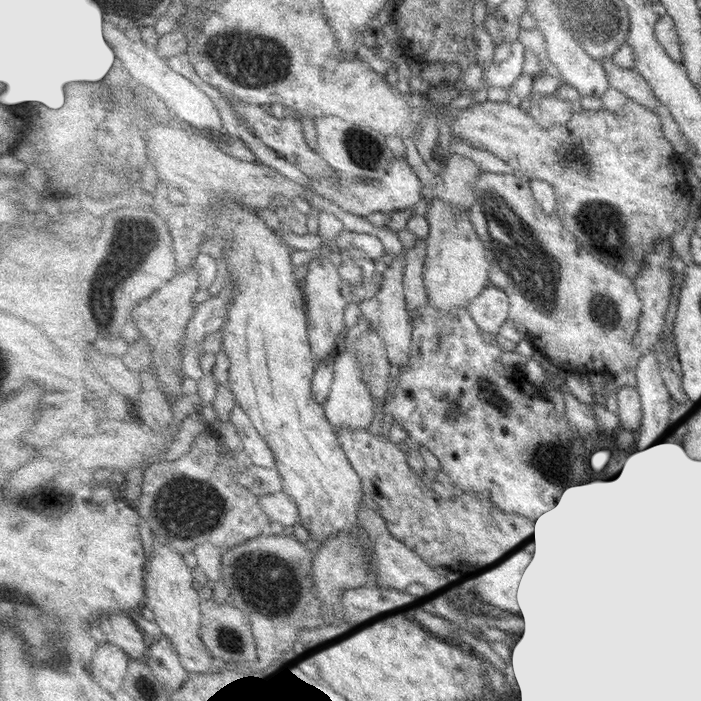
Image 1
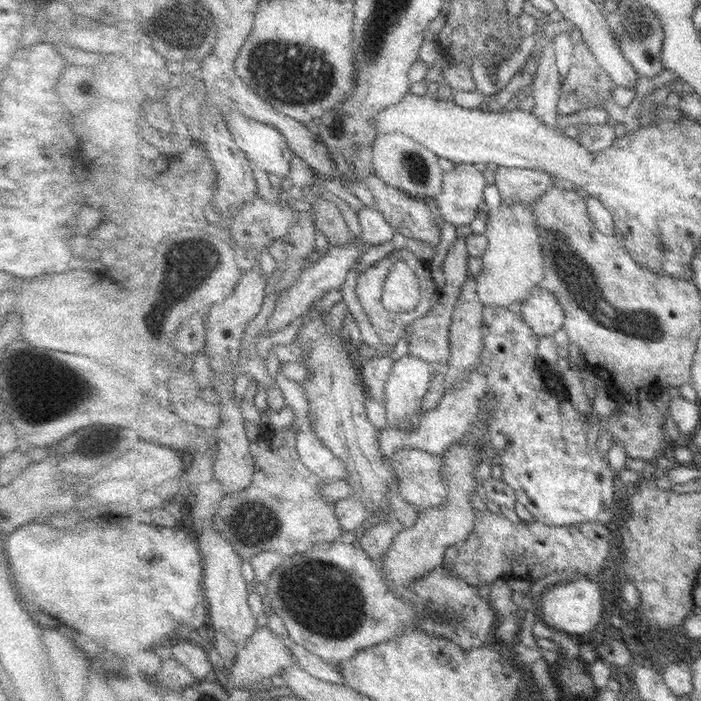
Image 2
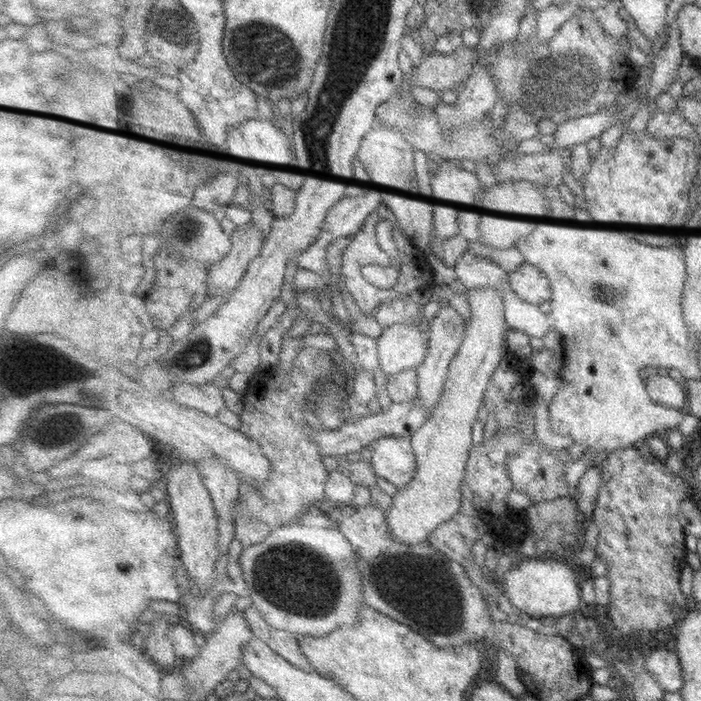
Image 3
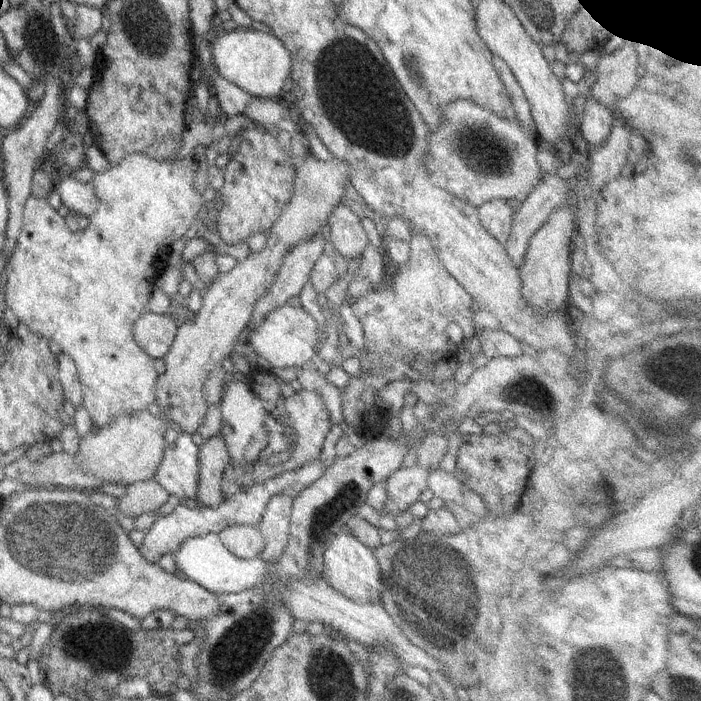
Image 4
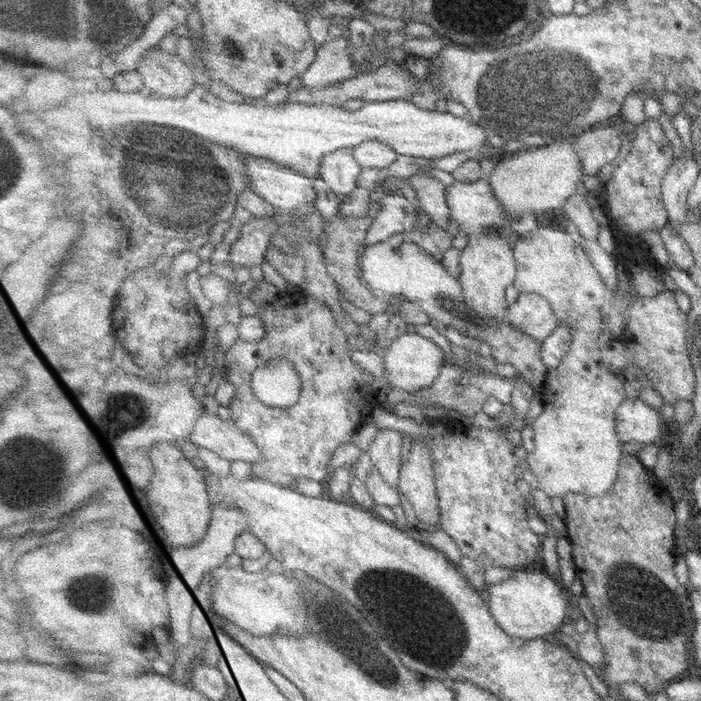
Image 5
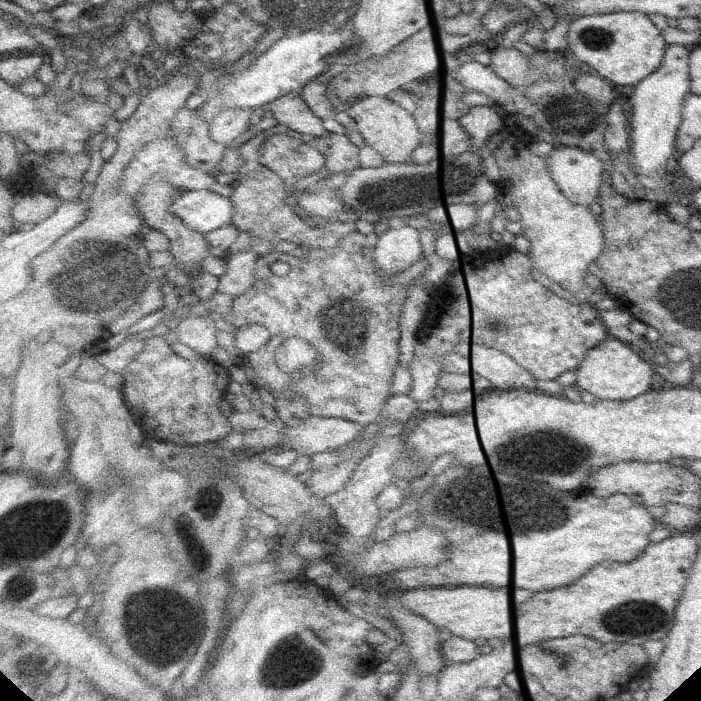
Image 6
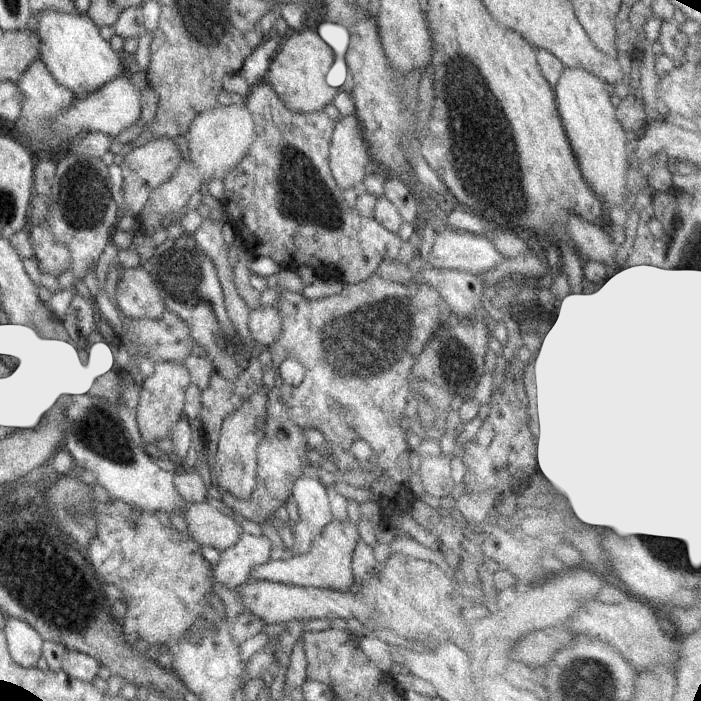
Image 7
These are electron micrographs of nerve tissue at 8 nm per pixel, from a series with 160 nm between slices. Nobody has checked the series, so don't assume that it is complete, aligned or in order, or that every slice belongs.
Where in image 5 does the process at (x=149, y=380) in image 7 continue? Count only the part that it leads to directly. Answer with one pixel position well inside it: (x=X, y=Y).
(x=488, y=265)

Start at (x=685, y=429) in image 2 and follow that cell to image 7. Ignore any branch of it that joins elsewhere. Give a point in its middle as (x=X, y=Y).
(x=143, y=168)

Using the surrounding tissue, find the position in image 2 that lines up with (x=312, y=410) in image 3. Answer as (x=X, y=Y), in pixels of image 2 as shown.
(x=332, y=431)

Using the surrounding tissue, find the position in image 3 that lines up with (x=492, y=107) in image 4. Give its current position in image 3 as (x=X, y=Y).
(x=296, y=624)

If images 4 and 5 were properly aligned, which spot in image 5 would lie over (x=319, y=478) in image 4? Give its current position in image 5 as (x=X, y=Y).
(x=318, y=245)

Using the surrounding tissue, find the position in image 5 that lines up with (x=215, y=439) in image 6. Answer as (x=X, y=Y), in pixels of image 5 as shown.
(x=160, y=384)

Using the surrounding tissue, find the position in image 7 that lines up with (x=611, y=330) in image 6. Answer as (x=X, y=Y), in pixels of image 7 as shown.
(x=267, y=79)

